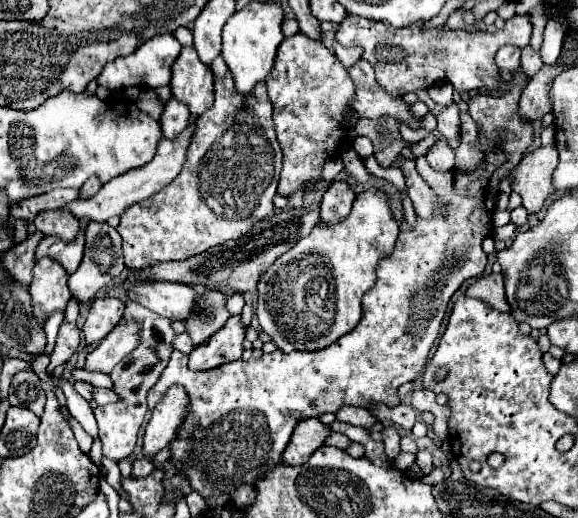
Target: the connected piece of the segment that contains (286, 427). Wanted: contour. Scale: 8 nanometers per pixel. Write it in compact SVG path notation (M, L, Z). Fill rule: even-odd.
M518 69L518 73L514 75L514 85L508 93L500 97L476 95L468 99L470 117L476 121L480 131L490 141L490 149L484 155L484 161L478 165L478 169L470 173L460 169L438 173L428 165L424 157L416 159L416 169L420 177L430 185L430 189L434 189L442 205L442 213L438 213L432 219L418 217L414 227L410 227L406 219L402 219L400 237L396 241L394 251L376 265L376 285L362 297L364 311L354 331L340 337L334 345L330 345L330 349L322 349L322 353L294 351L286 355L280 349L276 349L270 355L262 355L260 359L250 359L250 361L238 359L234 363L226 363L202 373L188 369L188 355L180 351L172 351L168 367L164 369L158 383L148 393L148 407L154 407L172 383L186 387L190 395L190 411L176 439L172 441L170 461L176 465L180 473L188 475L194 491L208 497L212 493L214 495L234 493L234 489L242 483L254 485L272 467L282 463L282 451L286 449L296 423L306 417L336 413L342 405L368 407L368 403L384 403L388 407L394 407L400 403L396 395L398 387L408 381L414 381L422 373L428 353L434 345L434 339L438 337L440 323L444 319L450 297L466 279L482 275L486 267L486 253L482 251L482 241L490 237L490 231L494 229L492 213L500 193L500 181L522 161L524 151L532 145L534 139L532 123L522 121L522 117L518 117L518 101L526 83L528 77L522 73L522 69ZM190 449L194 457L188 463L182 463L174 453L174 451L190 451Z

